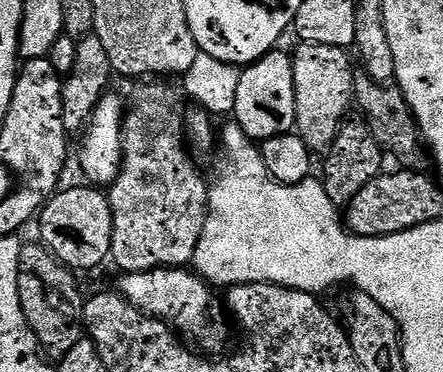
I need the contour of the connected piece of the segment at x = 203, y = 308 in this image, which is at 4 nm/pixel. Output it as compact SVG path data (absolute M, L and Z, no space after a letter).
M185 267L148 269L146 273L124 274L120 279L120 295L139 312L165 322L186 342L194 341L189 343L196 346L202 354L221 355L226 352L225 344L229 341L229 325L225 322L226 310L222 302L220 305L213 298L214 290L196 272Z

